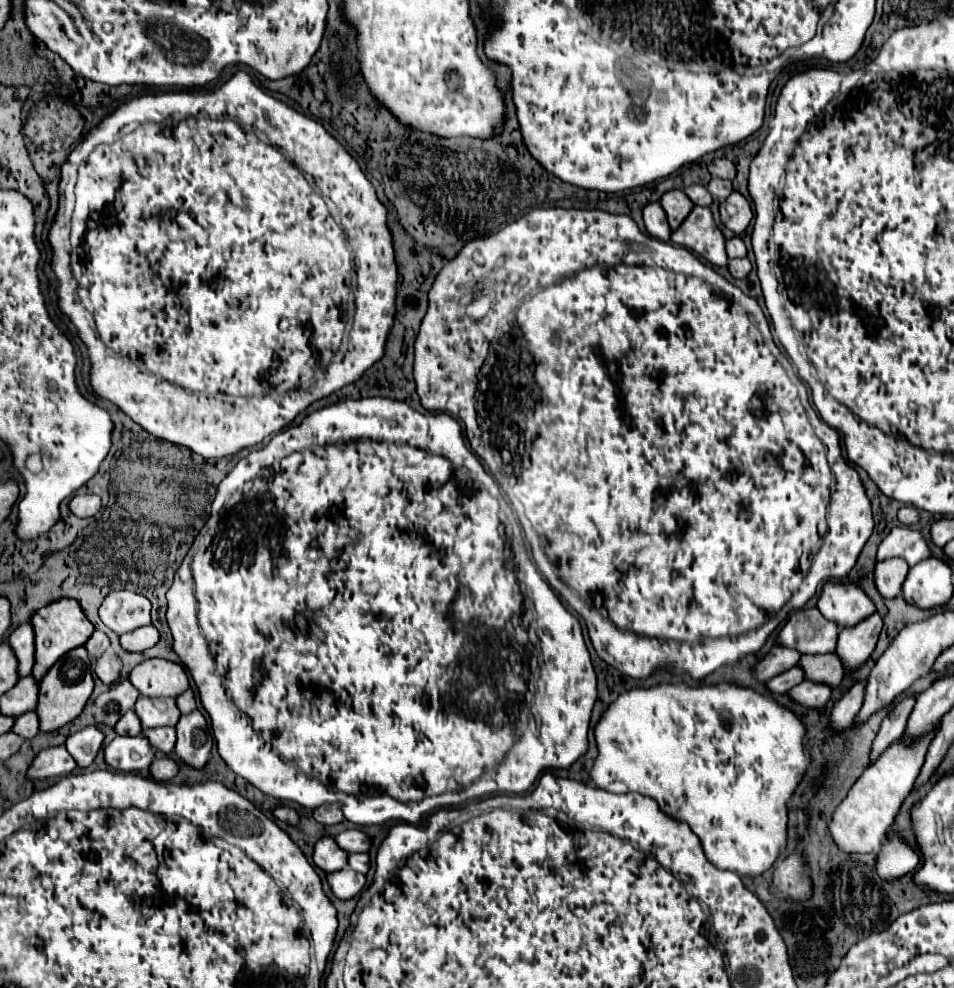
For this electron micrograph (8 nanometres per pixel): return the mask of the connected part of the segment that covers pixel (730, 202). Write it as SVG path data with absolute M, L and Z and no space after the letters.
M732 192L720 202L720 222L734 234L742 234L752 220L752 210L748 200L740 192Z

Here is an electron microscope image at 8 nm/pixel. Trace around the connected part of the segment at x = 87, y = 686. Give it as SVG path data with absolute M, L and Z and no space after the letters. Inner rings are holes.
M74 648L68 654L64 654L40 680L38 688L38 706L36 714L40 720L40 730L42 732L56 732L64 724L72 722L88 702L90 694L94 690L92 682L92 668L90 668L90 656L86 654L86 648Z

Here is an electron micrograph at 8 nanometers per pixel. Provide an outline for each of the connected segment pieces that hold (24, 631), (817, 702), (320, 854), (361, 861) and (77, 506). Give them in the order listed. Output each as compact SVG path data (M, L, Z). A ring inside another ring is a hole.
M30 624L18 626L8 636L6 644L12 648L12 652L18 660L18 678L30 676L30 670L34 666L34 632L30 630Z
M800 682L798 686L794 686L788 696L800 704L800 706L806 706L806 708L822 708L828 698L830 698L830 688L828 686L814 686L814 682Z
M322 838L314 846L312 860L320 870L336 872L346 866L346 852L340 850L340 846L336 846L334 838Z
M348 854L348 866L354 872L366 874L368 872L368 866L370 866L370 858L368 858L368 854Z
M90 494L90 496L74 496L68 502L68 508L70 508L70 512L74 516L88 518L88 516L94 516L100 510L100 498L96 494Z

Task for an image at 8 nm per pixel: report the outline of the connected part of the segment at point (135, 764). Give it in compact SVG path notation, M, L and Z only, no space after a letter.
M116 736L104 748L104 760L114 770L138 772L150 766L150 762L154 760L154 750L150 750L150 742L146 742L146 738Z

